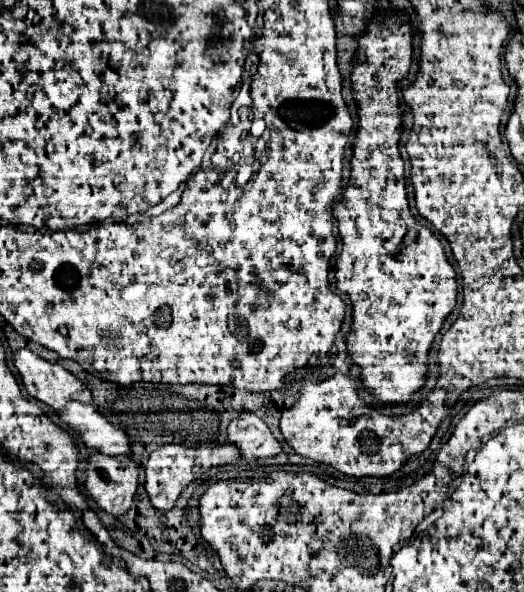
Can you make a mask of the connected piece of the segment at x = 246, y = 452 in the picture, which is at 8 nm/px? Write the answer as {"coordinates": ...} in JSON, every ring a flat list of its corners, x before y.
{"coordinates":[[243,410,237,418,233,418,227,428,227,438,239,448,245,460,275,456,281,452,281,444,255,412]]}

